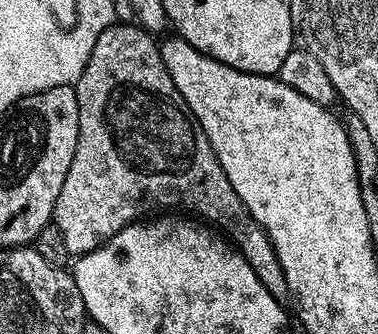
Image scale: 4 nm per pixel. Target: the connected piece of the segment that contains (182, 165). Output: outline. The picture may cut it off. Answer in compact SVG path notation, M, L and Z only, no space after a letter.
M116 21L112 23L95 39L93 49L88 53L87 64L73 84L77 105L79 106L79 136L77 137L77 147L73 153L73 161L69 165L69 173L65 173L65 185L61 185L61 193L55 202L55 213L53 216L53 227L59 230L59 235L63 238L64 249L71 254L71 257L84 255L87 251L91 251L94 247L99 246L100 243L104 243L106 239L110 239L111 236L117 234L122 227L128 227L130 223L136 222L140 217L151 213L146 213L146 211L151 211L154 207L167 207L163 209L184 207L185 210L192 211L195 214L192 216L198 217L208 224L216 223L216 225L211 224L216 228L224 227L228 231L226 234L233 240L234 246L245 257L245 261L249 261L249 269L253 269L253 273L257 273L257 281L261 281L261 285L265 285L265 289L269 289L269 293L274 299L286 300L289 292L285 281L285 269L281 269L281 261L277 261L277 253L273 249L273 241L269 241L269 237L260 229L257 221L253 221L249 209L245 209L241 197L237 197L233 185L229 185L229 177L225 177L225 173L221 169L221 165L217 161L209 141L205 138L203 132L199 130L195 120L191 118L181 93L177 93L177 87L173 85L173 81L159 56L156 40L153 41L151 39L154 38L134 22L120 23Z

